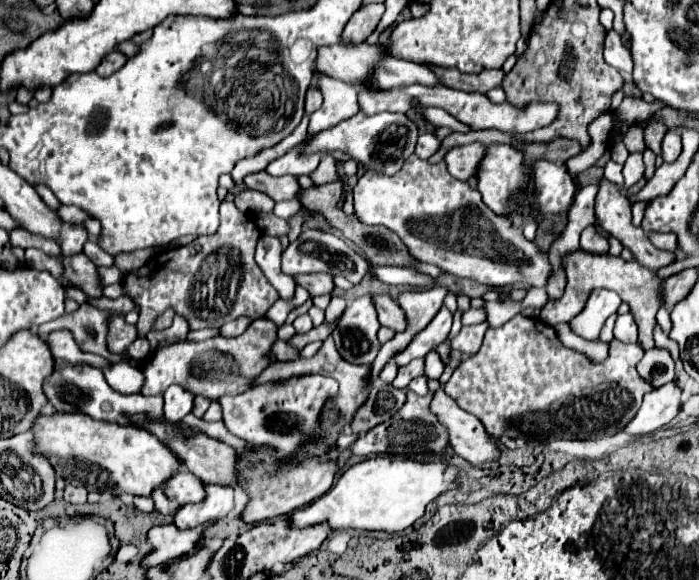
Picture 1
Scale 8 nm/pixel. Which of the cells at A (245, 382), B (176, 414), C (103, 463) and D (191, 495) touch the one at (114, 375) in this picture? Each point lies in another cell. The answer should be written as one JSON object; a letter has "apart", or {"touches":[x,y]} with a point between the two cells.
{"A":{"touches":[144,377]},"B":"apart","C":"apart","D":"apart"}

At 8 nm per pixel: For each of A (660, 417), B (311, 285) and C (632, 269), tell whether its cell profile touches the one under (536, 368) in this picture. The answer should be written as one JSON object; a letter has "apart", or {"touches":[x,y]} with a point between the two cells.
{"A":{"touches":[638,407]},"B":"apart","C":{"touches":[545,322]}}

